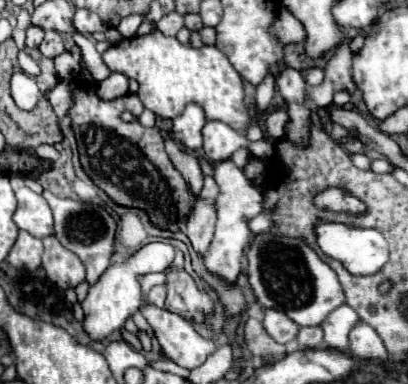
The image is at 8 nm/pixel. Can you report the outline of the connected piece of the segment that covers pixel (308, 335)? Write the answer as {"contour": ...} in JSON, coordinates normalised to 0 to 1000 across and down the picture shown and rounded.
{"contour":[[[787,849],[738,854],[733,870],[728,870],[728,891],[733,891],[738,901],[752,901],[752,906],[792,901],[792,859],[787,859]]]}

